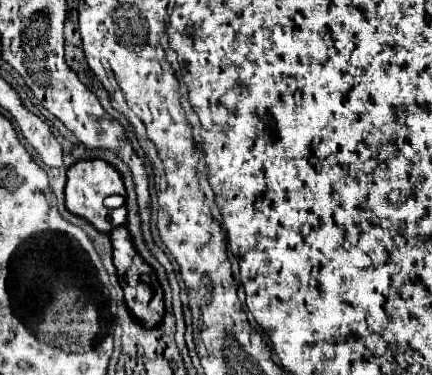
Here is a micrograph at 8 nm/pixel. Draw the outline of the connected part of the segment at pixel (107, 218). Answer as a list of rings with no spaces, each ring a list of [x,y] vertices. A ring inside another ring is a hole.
[[[93,159],[93,161],[77,161],[73,167],[69,167],[67,183],[65,183],[65,199],[67,199],[65,207],[69,209],[69,213],[89,221],[101,233],[111,233],[111,229],[125,223],[125,215],[127,215],[125,207],[107,209],[103,205],[103,199],[113,193],[125,193],[125,187],[119,173],[109,163],[101,159]]]

